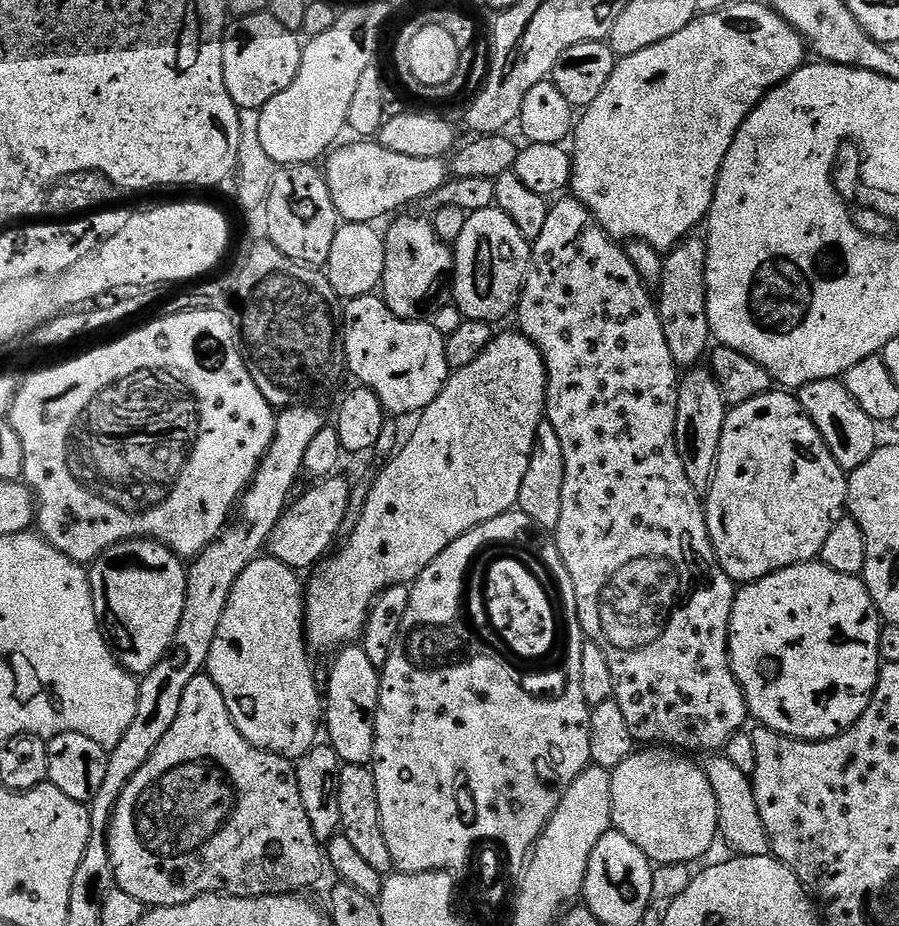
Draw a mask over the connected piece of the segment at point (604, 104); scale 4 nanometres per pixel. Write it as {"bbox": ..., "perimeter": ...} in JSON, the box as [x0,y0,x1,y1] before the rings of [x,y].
{"bbox":[570,2,806,254],"perimeter":[[[740,2],[732,3],[728,8],[723,8],[717,12],[706,12],[697,15],[696,19],[690,22],[690,26],[686,26],[682,30],[678,30],[678,34],[670,34],[670,38],[662,38],[662,42],[654,42],[654,46],[646,46],[646,50],[638,50],[638,54],[630,54],[629,56],[622,56],[617,59],[616,69],[614,74],[610,74],[610,82],[606,82],[606,87],[602,89],[602,94],[598,94],[598,98],[594,98],[594,102],[590,102],[590,106],[583,109],[582,115],[584,116],[575,121],[574,135],[570,140],[570,155],[572,158],[572,182],[570,185],[570,192],[575,199],[590,210],[590,214],[600,224],[607,236],[612,237],[617,242],[625,242],[624,240],[641,240],[644,244],[649,244],[654,251],[660,252],[659,254],[667,254],[676,247],[682,240],[689,239],[693,235],[692,232],[696,227],[703,225],[708,219],[708,211],[710,206],[714,202],[714,190],[716,189],[716,183],[718,182],[718,174],[722,170],[722,162],[726,158],[726,154],[730,150],[730,146],[734,142],[734,138],[738,134],[738,130],[742,126],[742,122],[746,122],[746,118],[756,109],[756,103],[764,97],[772,88],[776,88],[786,78],[790,78],[790,74],[794,74],[799,68],[804,67],[806,63],[806,45],[803,38],[800,37],[797,32],[790,25],[783,20],[783,18],[777,14],[776,9],[764,4],[740,4]]]}

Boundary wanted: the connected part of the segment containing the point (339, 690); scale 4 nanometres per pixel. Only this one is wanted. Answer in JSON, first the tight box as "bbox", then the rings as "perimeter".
{"bbox":[326,646,380,765],"perimeter":[[[363,646],[341,647],[335,656],[336,661],[328,672],[328,692],[326,688],[326,740],[344,764],[371,765],[376,733],[376,711],[380,697],[380,672],[374,666],[374,662],[366,658],[366,650]]]}

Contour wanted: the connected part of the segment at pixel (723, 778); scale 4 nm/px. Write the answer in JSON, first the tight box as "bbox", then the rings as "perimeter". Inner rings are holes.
{"bbox":[702,754,769,856],"perimeter":[[[712,754],[705,760],[708,761],[703,761],[702,767],[706,778],[710,782],[710,790],[714,790],[714,802],[718,802],[718,822],[720,823],[719,839],[721,841],[725,840],[733,848],[731,851],[738,856],[769,855],[768,835],[762,826],[762,814],[758,814],[758,802],[754,802],[752,781],[749,773],[738,770],[738,766],[734,766],[734,762],[730,762],[730,758],[723,754]]]}

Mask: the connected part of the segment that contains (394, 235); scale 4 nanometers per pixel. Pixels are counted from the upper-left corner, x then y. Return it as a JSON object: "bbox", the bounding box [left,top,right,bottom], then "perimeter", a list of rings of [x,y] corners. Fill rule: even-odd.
{"bbox":[382,214,454,320],"perimeter":[[[408,214],[397,215],[391,221],[393,224],[389,226],[388,232],[383,233],[385,268],[382,299],[384,305],[398,318],[419,320],[429,315],[427,312],[439,302],[440,295],[449,287],[454,271],[454,252],[438,238],[427,215],[404,215]]]}

